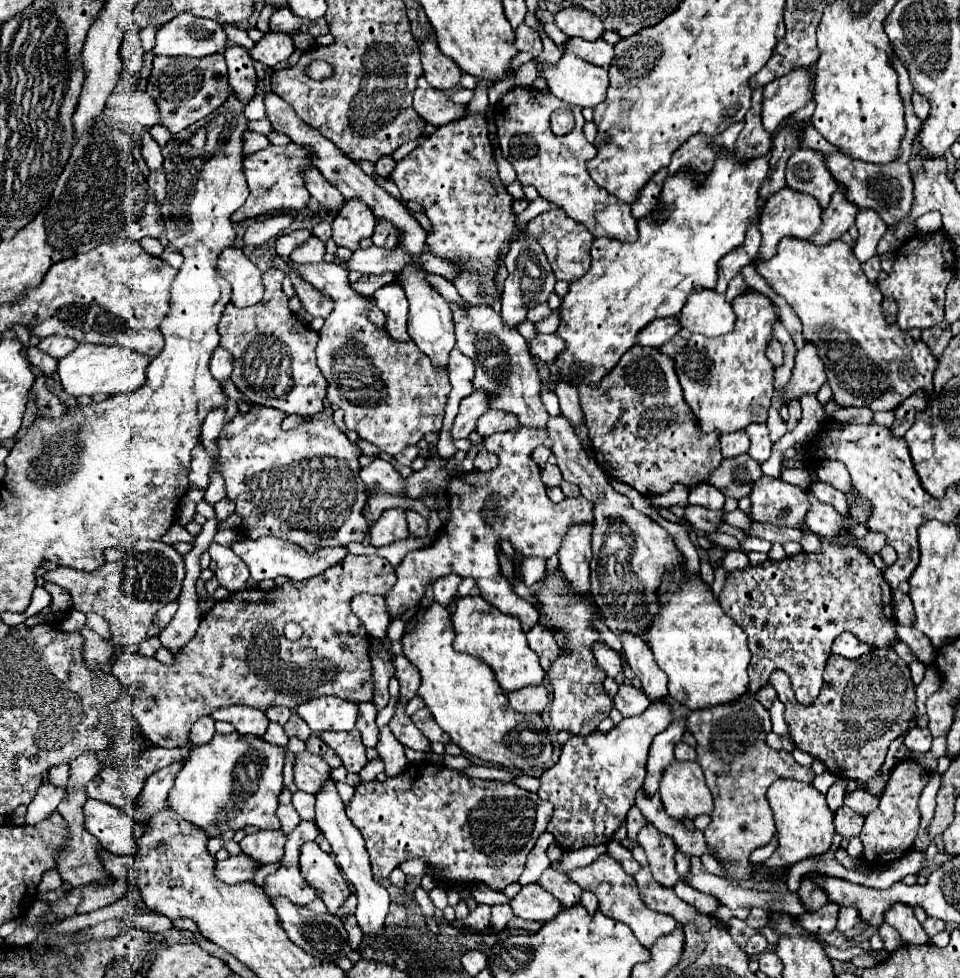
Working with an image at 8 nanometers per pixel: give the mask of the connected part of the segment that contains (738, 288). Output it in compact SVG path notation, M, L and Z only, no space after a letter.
M737 274L737 276L729 282L729 288L727 288L725 296L727 296L727 300L729 300L729 302L733 302L733 300L735 300L735 294L739 294L739 292L747 292L747 290L749 290L749 286L745 284L743 276L741 276L741 274Z

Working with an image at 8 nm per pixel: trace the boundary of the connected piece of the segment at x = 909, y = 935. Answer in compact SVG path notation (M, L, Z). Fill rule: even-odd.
M895 904L887 914L885 914L885 922L891 924L903 938L905 944L911 946L923 946L929 942L929 936L925 934L923 926L917 922L917 918L913 916L913 908L907 904Z

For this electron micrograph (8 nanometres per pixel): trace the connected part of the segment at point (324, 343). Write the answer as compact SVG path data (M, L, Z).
M283 256L273 258L273 268L283 272L293 268L305 282L333 296L335 310L319 330L317 366L329 384L329 402L345 412L347 430L355 430L363 440L391 456L417 444L427 432L441 430L443 408L451 392L447 372L435 368L415 342L395 342L367 320L371 300L353 292L345 268L329 262L303 266Z

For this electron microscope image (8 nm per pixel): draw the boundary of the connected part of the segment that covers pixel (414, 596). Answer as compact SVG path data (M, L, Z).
M515 428L509 432L495 433L483 440L485 448L499 456L499 466L489 474L469 472L459 478L453 476L447 490L451 520L439 530L435 544L407 553L405 560L397 568L395 586L389 594L385 594L393 618L401 612L401 608L419 604L427 584L435 582L439 576L457 574L461 578L471 576L477 582L481 596L489 604L505 614L517 616L525 628L537 624L539 614L535 612L535 608L521 596L515 596L511 586L505 586L509 582L505 580L497 560L499 540L509 540L517 552L525 554L525 558L539 556L547 560L559 550L559 544L571 524L593 522L593 506L587 498L569 498L559 504L547 498L539 468L531 458L533 448L543 444L545 438L547 428Z

